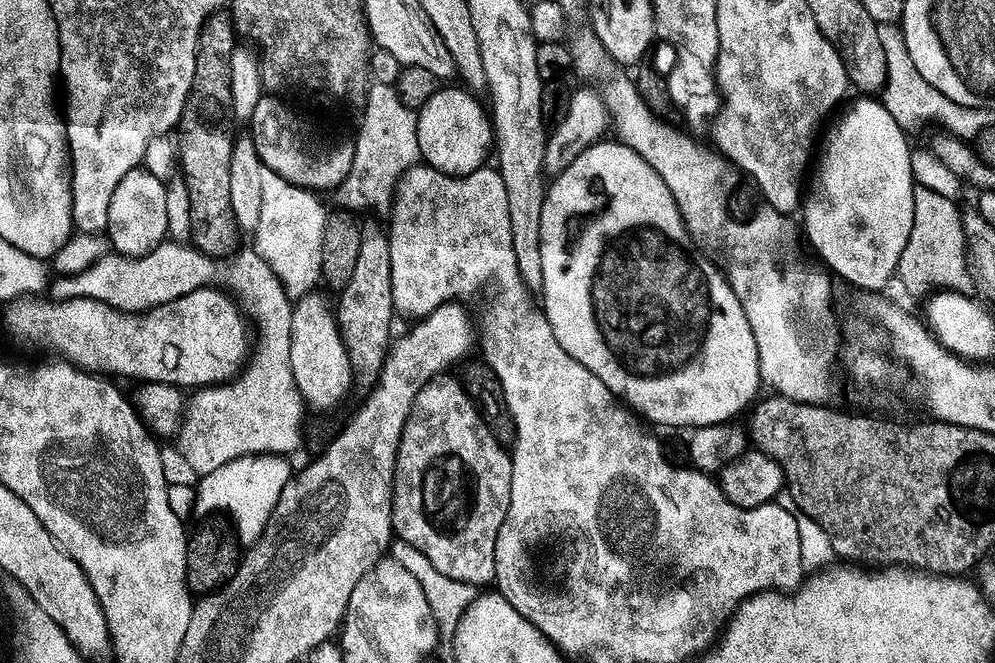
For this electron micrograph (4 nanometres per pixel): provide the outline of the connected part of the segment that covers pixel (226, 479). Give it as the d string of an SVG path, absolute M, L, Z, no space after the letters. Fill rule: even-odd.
M283 455L242 456L226 462L213 473L201 475L194 488L197 510L212 512L217 508L220 512L228 511L235 539L239 543L241 540L244 546L255 544L274 514L274 506L278 506L278 498L286 482L294 475L294 468L287 462Z

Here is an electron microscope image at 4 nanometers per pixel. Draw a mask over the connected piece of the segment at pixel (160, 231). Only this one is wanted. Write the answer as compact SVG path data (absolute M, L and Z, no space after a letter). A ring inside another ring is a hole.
M144 167L130 170L114 190L110 198L106 235L111 247L121 256L144 256L155 252L168 235L166 222L165 181L154 178Z

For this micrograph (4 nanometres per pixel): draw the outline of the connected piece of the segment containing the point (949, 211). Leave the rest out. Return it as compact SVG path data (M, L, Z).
M916 185L914 225L899 258L896 275L908 291L916 294L935 290L958 292L964 296L974 294L972 280L966 268L962 214L956 206L955 201L943 197L942 194Z

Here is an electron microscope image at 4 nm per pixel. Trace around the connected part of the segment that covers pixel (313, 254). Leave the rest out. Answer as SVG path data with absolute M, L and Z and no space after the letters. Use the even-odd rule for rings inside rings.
M263 167L261 213L258 214L257 228L252 233L253 247L258 255L269 263L271 270L277 275L278 281L285 288L285 294L293 302L313 291L321 283L320 267L322 266L322 230L328 221L328 212L319 200L315 191L302 188L298 184L291 184L274 170Z

